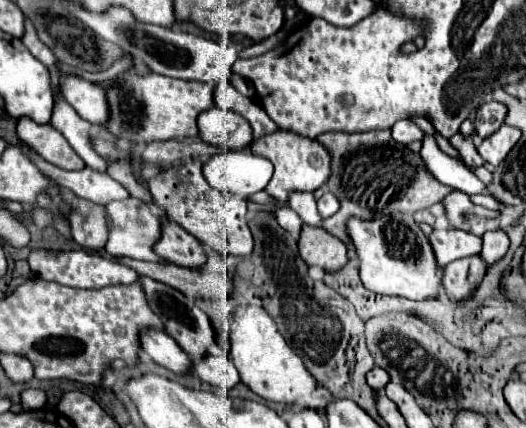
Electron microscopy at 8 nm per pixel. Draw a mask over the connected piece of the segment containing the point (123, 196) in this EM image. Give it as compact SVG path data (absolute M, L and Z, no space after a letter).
M38 161L38 167L42 167L60 187L66 187L76 197L102 207L106 207L110 201L126 201L130 197L130 193L106 171L96 171L90 167L84 167L82 171L64 171L56 165L54 169L48 169L48 161Z

